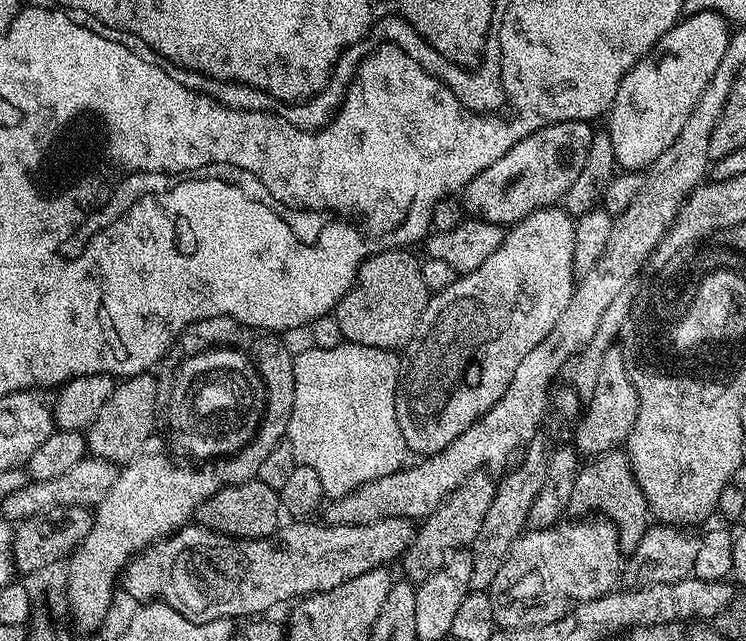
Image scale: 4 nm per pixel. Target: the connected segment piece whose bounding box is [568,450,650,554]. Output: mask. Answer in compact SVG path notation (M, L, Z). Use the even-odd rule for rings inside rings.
M624 450L604 452L581 467L578 479L574 482L573 497L570 498L568 509L574 516L588 516L602 509L601 515L616 525L621 551L626 554L637 548L645 530L650 526L645 492L638 486L632 463L629 462L628 453Z

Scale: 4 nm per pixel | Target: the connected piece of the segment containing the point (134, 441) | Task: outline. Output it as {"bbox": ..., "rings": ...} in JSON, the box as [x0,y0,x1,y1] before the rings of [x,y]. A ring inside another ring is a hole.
{"bbox":[86,372,157,466],"rings":[[[152,372],[121,379],[110,394],[110,402],[98,410],[98,418],[86,430],[88,451],[93,456],[123,466],[141,452],[145,442],[157,431],[156,380]]]}

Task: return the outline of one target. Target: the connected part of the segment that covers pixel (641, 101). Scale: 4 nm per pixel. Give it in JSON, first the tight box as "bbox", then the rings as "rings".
{"bbox":[606,12,729,169],"rings":[[[717,12],[685,15],[624,75],[606,116],[606,130],[621,169],[651,169],[666,146],[678,138],[690,110],[698,106],[702,90],[710,86],[722,54],[726,54],[729,35],[729,21]]]}

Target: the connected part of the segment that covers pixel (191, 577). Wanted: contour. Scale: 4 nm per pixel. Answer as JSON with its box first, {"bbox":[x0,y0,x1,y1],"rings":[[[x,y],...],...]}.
{"bbox":[122,516,414,624],"rings":[[[388,516],[372,524],[308,523],[312,522],[292,522],[289,528],[288,525],[281,527],[275,536],[267,540],[235,540],[233,536],[223,536],[211,528],[189,523],[132,557],[122,573],[122,588],[136,602],[165,604],[195,624],[215,620],[235,621],[236,616],[256,618],[271,613],[268,611],[275,604],[284,604],[292,599],[295,601],[314,592],[334,590],[334,586],[342,586],[342,582],[350,582],[350,578],[358,578],[358,574],[366,574],[366,570],[391,565],[391,560],[399,561],[414,535],[413,521],[402,516]]]}

